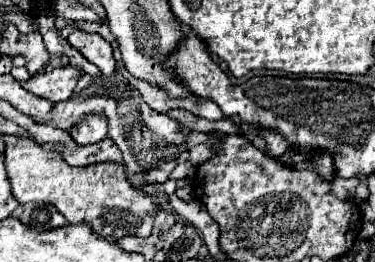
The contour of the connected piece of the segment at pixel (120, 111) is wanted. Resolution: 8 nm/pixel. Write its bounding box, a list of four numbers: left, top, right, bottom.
[55,73,187,175]

